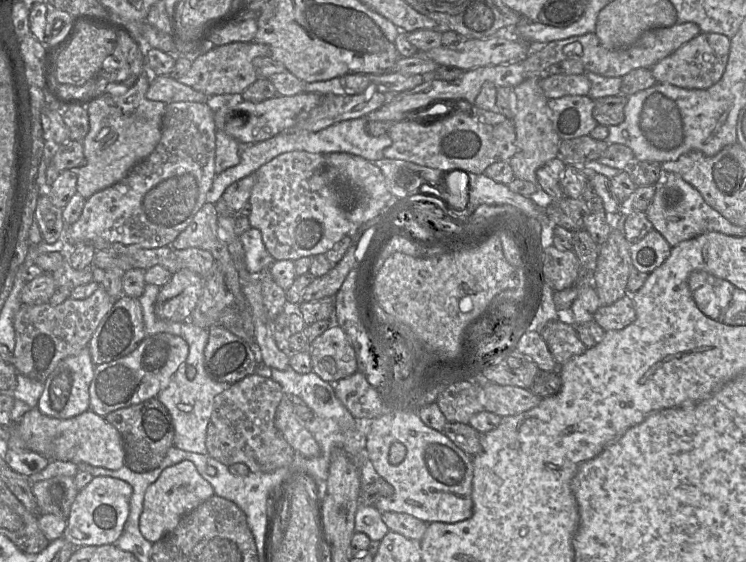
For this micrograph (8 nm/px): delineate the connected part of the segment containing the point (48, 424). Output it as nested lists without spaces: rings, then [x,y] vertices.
[[[37,407],[24,414],[18,425],[18,434],[27,449],[39,453],[50,461],[81,462],[109,470],[125,465],[125,451],[121,435],[104,417],[87,410],[69,419],[58,419],[42,414]]]

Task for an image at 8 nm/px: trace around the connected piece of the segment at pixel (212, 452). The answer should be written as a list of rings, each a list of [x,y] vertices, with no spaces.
[[[257,374],[243,378],[216,395],[206,435],[208,455],[226,466],[246,464],[254,473],[289,467],[295,451],[275,426],[276,410],[284,396],[279,383]]]

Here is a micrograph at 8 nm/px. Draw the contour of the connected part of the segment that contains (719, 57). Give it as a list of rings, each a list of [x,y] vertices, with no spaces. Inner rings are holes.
[[[700,33],[650,69],[657,83],[684,89],[707,89],[717,83],[725,71],[730,51],[730,38],[718,33]]]

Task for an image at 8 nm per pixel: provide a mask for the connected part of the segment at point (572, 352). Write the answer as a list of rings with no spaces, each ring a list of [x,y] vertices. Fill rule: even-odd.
[[[559,320],[549,321],[541,330],[541,337],[557,365],[564,365],[572,357],[583,354],[587,348],[579,339],[575,325]]]

